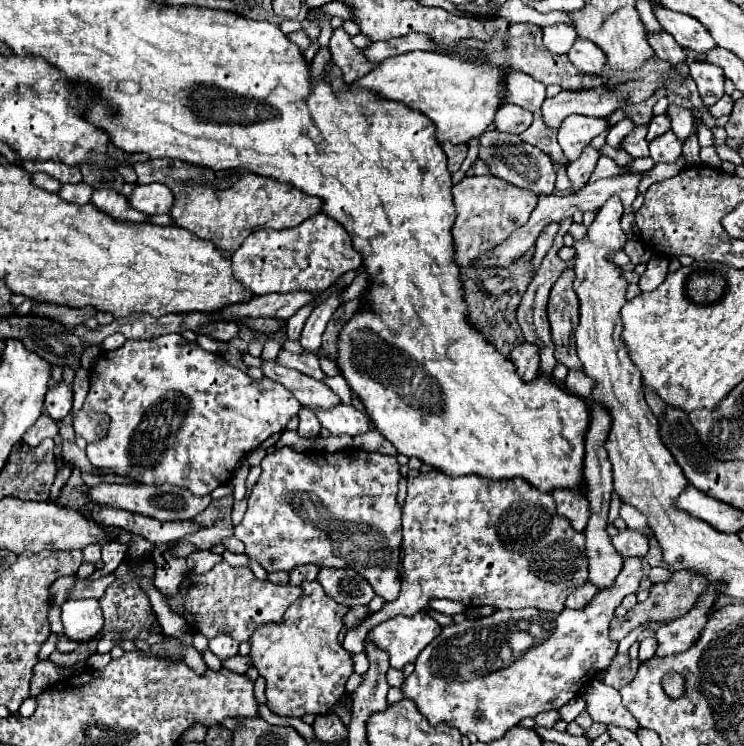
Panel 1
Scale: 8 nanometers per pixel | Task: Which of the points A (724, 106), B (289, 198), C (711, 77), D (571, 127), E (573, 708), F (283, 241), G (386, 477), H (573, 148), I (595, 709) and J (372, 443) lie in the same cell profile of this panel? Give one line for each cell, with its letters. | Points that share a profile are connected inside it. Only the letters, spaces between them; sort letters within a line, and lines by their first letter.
A
B
C
D H
E
F
G
I
J

